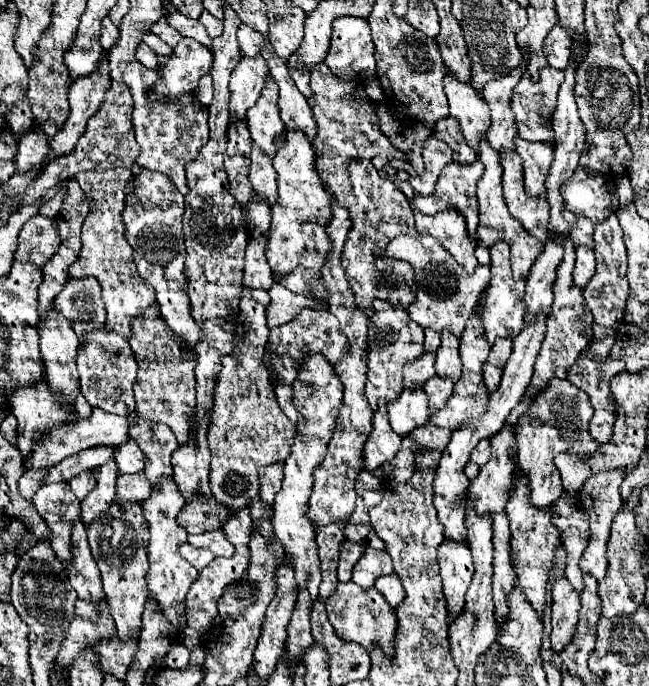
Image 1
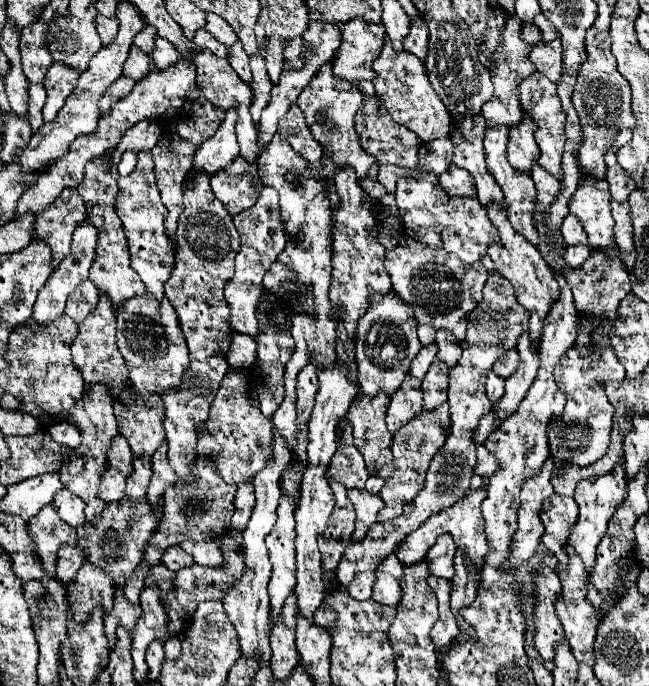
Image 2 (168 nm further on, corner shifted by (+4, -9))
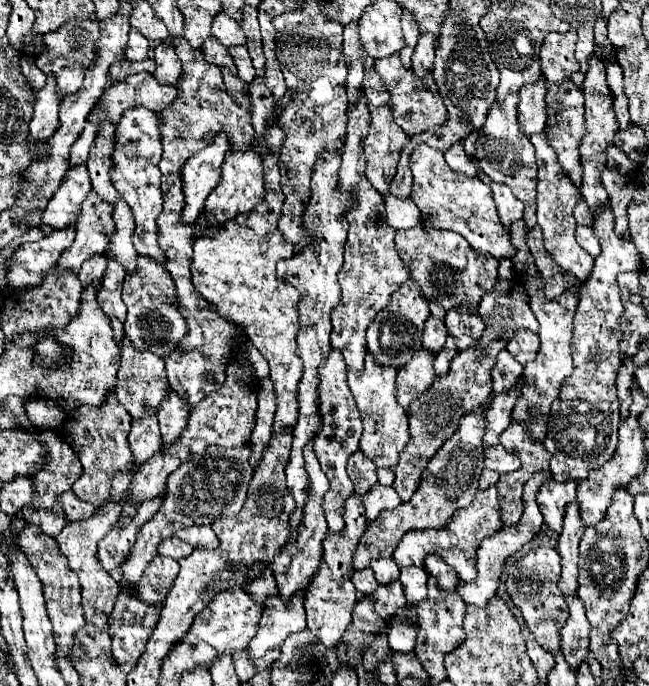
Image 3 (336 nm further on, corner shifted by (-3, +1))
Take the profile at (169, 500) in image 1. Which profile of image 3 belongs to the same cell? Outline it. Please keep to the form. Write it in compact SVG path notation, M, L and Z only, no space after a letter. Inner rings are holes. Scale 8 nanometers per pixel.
M170 392L166 396L166 402L162 402L162 406L156 412L158 422L160 422L160 432L162 432L162 446L172 446L178 442L182 430L186 428L186 420L188 420L188 410L186 404L182 404L182 400L178 398L178 394Z

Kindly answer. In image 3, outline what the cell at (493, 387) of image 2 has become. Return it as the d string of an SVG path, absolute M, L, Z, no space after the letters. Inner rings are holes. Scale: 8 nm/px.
M502 350L496 358L496 366L492 368L492 388L494 394L502 394L510 390L510 386L516 384L516 380L522 376L524 366L518 364L506 350Z

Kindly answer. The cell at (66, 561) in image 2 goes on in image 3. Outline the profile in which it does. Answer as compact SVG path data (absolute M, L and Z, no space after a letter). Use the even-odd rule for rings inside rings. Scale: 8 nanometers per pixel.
M120 476L114 478L114 486L112 486L112 494L110 500L96 508L94 518L88 518L86 522L70 522L68 526L62 528L62 532L56 536L56 542L60 546L60 552L66 556L70 570L76 572L78 580L80 580L80 594L82 594L82 610L84 610L84 620L86 624L92 624L100 630L108 628L108 614L114 608L114 598L118 596L118 584L114 582L114 578L102 570L98 566L96 560L96 546L98 542L114 528L114 510L106 510L106 506L110 506L110 502L114 502L114 498L122 498L122 494L126 494L126 486L130 484L130 476ZM98 510L106 510L106 514L98 514Z

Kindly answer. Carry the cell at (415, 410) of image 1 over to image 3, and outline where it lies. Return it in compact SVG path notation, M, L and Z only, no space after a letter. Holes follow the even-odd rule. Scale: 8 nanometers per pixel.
M418 350L414 358L402 370L398 370L396 398L404 410L408 410L410 402L414 398L420 398L436 380L432 360L434 360L434 354L430 354L428 350Z

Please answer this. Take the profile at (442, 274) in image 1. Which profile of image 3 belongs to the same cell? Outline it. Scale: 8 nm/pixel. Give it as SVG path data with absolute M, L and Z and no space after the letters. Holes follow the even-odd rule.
M414 226L408 230L398 230L396 250L406 268L410 268L410 278L420 284L422 296L428 302L450 308L468 308L470 312L478 310L480 298L494 288L498 282L498 260L482 254L474 254L470 244L454 232L434 230L430 226Z

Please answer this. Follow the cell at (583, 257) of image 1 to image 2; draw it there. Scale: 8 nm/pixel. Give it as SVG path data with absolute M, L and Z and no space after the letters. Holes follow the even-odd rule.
M577 244L577 246L567 246L565 248L565 260L573 268L579 268L587 260L587 256L591 256L591 248L587 244L585 246Z

